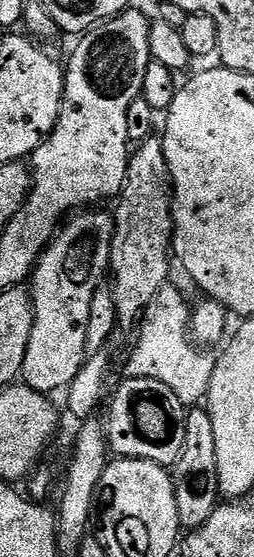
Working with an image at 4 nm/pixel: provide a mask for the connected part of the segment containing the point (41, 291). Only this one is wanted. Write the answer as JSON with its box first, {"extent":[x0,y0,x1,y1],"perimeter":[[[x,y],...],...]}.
{"extent":[20,209,113,393],"perimeter":[[[85,209],[80,213],[74,214],[72,217],[66,218],[62,222],[58,232],[54,235],[52,241],[49,242],[49,248],[41,255],[41,260],[37,263],[36,269],[33,270],[31,276],[31,298],[33,300],[33,328],[31,329],[31,337],[27,345],[27,353],[25,360],[21,366],[20,378],[23,380],[24,386],[35,389],[42,393],[54,393],[53,391],[64,392],[75,381],[75,377],[81,371],[81,366],[85,364],[87,352],[87,317],[91,317],[91,297],[95,297],[97,288],[102,286],[104,277],[110,270],[109,254],[111,253],[111,241],[113,240],[113,215],[110,212],[101,211],[105,209]]]}

